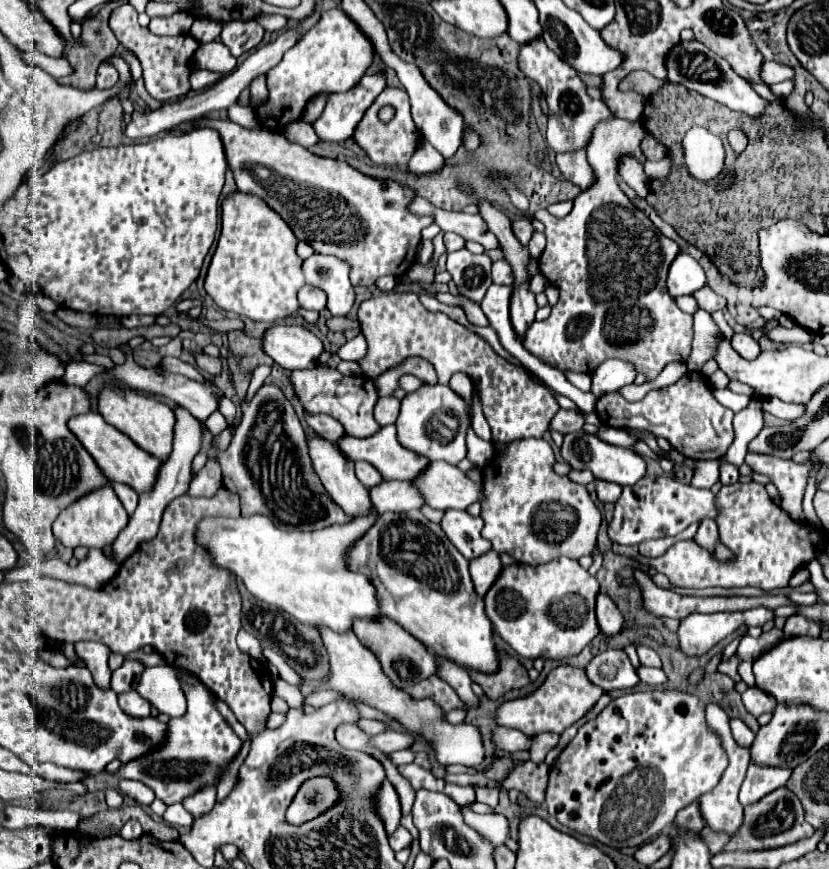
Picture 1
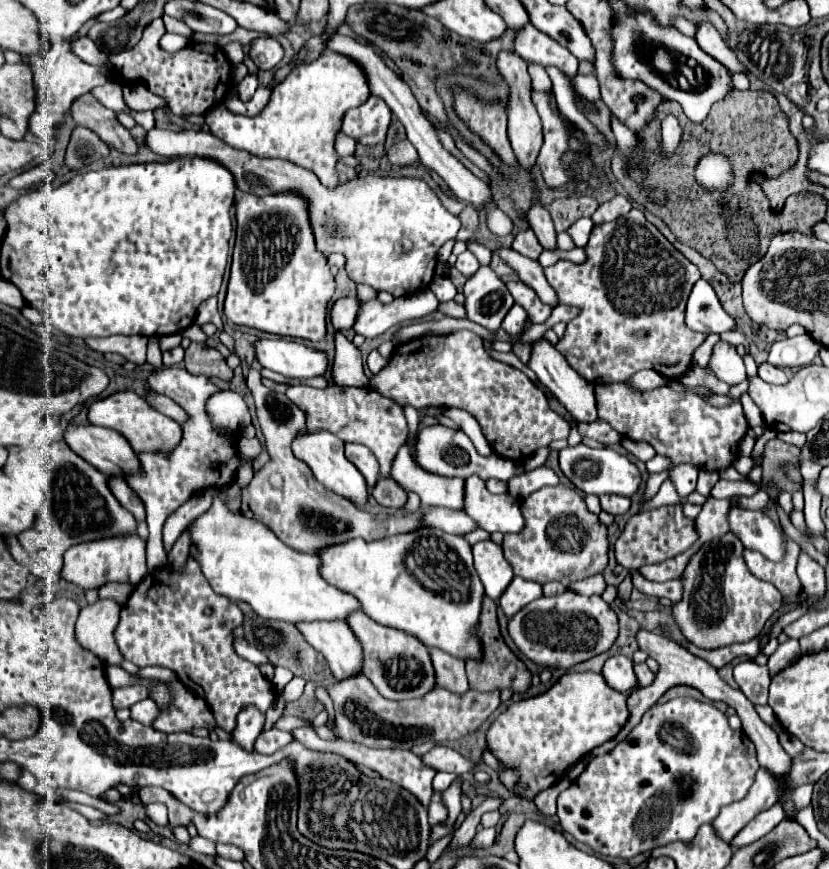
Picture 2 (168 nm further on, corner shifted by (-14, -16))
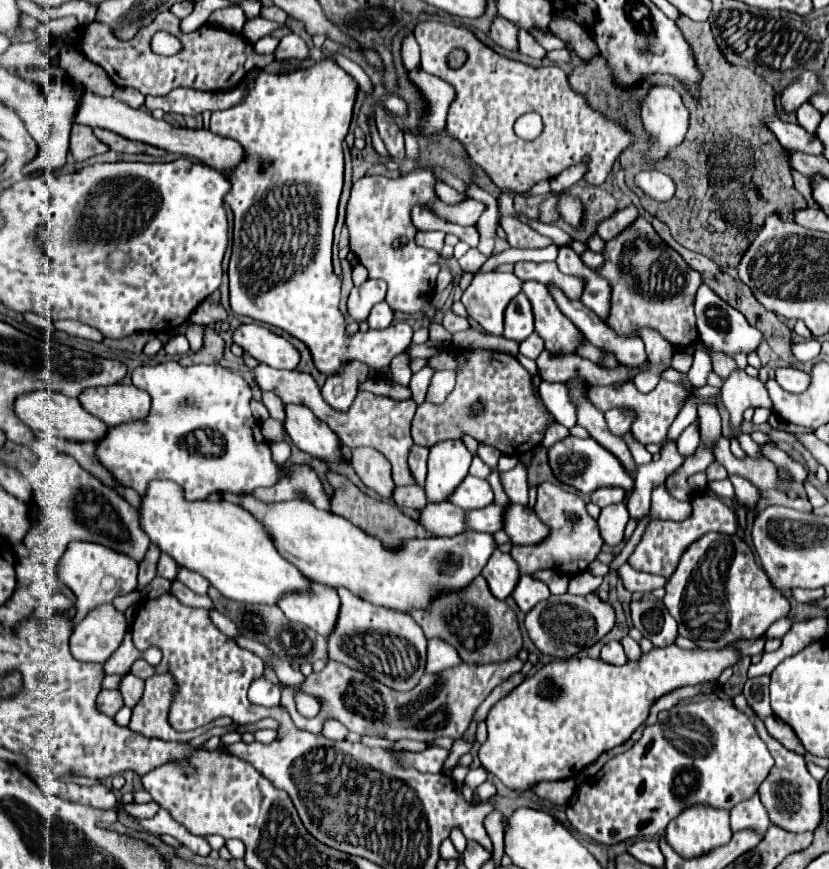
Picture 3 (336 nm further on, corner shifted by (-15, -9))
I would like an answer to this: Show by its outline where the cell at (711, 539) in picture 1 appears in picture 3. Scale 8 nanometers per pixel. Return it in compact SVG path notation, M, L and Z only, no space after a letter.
M706 533L694 541L666 583L664 605L678 621L678 633L702 649L722 649L736 639L756 639L790 611L788 599L772 589L752 549L738 537Z

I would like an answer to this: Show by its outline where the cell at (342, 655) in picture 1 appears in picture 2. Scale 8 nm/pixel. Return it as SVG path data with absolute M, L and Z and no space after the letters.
M345 620L299 622L295 626L305 636L305 640L325 656L337 680L345 680L347 676L361 672L363 656L359 640L355 640L355 634Z

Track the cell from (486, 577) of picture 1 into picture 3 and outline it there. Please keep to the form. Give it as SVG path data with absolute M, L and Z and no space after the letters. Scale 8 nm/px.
M522 575L516 589L512 591L512 597L514 597L516 605L520 607L520 611L528 613L538 601L550 597L550 589L540 579L536 579L532 575Z

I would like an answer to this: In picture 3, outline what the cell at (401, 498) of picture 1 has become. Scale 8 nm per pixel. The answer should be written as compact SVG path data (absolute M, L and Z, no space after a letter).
M490 477L490 485L492 485L492 489L496 491L496 495L494 495L494 505L488 505L488 507L484 507L484 509L466 511L464 523L468 525L470 531L496 533L498 529L502 529L502 513L504 513L504 507L508 505L508 495L506 495L504 489L500 487L500 479L498 479L498 477Z

